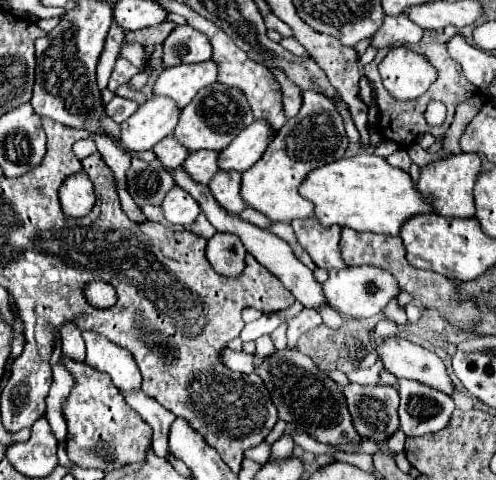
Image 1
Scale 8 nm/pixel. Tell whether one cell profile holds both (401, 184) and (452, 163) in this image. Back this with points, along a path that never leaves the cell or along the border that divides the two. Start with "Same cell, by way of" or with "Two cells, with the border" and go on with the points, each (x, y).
Two cells, with the border (417, 183), (419, 190), (423, 194), (428, 195), (428, 197), (431, 199), (434, 211)

